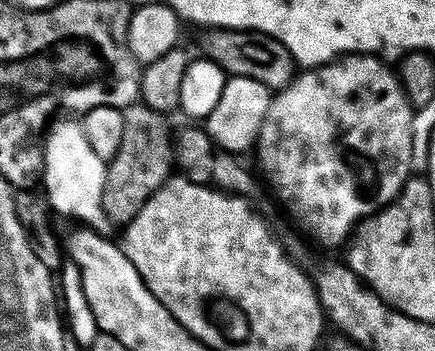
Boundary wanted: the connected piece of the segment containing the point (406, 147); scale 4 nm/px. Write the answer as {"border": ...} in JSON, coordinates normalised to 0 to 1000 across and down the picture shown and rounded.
{"border":[[[814,151],[784,160],[770,174],[756,174],[752,185],[701,194],[697,202],[683,205],[655,254],[641,256],[628,274],[607,359],[598,368],[593,427],[598,425],[598,459],[607,467],[618,510],[634,524],[637,544],[680,593],[683,613],[754,698],[786,695],[784,701],[789,701],[811,672],[814,655],[839,618],[853,618],[857,607],[871,607],[874,598],[899,584],[938,524],[943,513],[938,490],[949,490],[947,339],[952,302],[938,291],[938,276],[929,268],[929,245],[922,242],[920,222],[906,205],[903,188],[899,197],[892,185],[899,182],[890,171],[853,151]]]}

